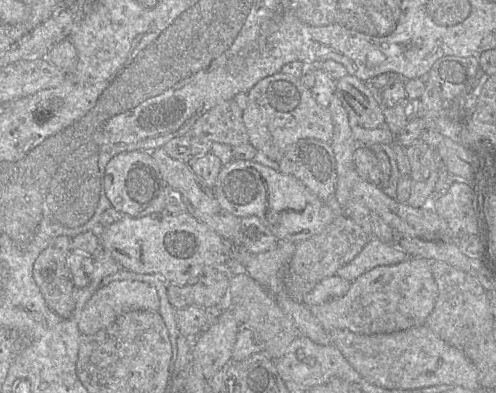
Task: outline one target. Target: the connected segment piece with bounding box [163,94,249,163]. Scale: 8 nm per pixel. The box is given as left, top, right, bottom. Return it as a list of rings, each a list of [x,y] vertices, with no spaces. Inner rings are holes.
[[[240,94],[234,100],[222,105],[202,111],[193,126],[184,135],[170,140],[163,146],[164,151],[173,159],[188,163],[190,160],[211,152],[213,143],[223,143],[231,147],[249,142],[249,135],[242,120],[240,109]]]

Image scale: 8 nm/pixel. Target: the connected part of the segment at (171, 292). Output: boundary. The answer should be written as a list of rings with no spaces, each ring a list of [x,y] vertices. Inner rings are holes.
[[[203,279],[187,286],[168,285],[168,299],[175,310],[189,306],[217,307],[228,291],[228,279]]]

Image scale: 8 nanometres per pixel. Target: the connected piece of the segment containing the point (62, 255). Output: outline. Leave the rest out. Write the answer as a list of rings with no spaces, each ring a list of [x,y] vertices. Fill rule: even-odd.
[[[71,237],[53,240],[33,264],[33,278],[47,305],[60,317],[70,318],[74,313],[79,288],[75,285],[68,256]]]

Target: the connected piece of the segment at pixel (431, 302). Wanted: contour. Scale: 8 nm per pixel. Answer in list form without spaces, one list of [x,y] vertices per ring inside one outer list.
[[[407,257],[398,264],[377,266],[352,281],[344,296],[310,309],[327,331],[348,329],[360,334],[383,334],[423,325],[431,314],[437,298],[437,286],[431,265],[432,261],[426,258]]]

